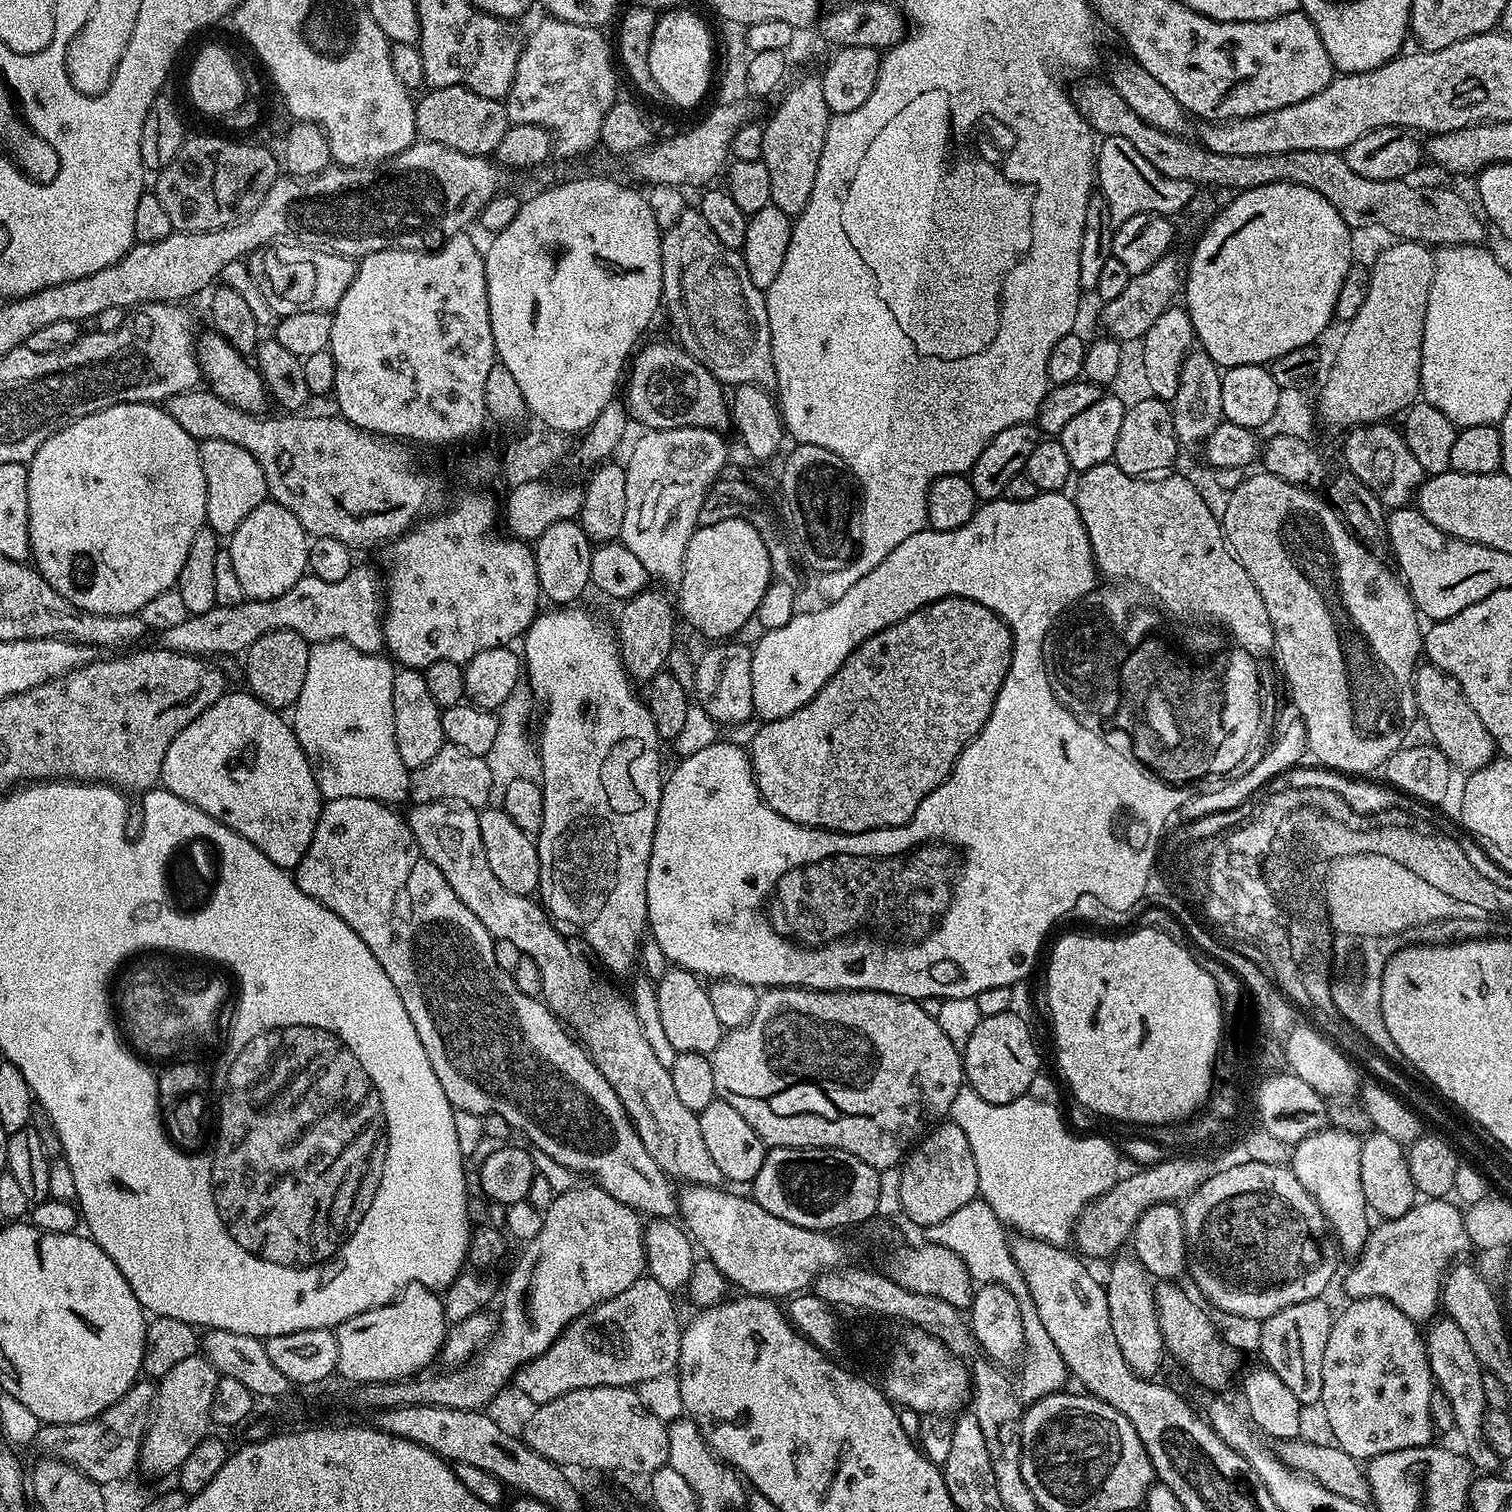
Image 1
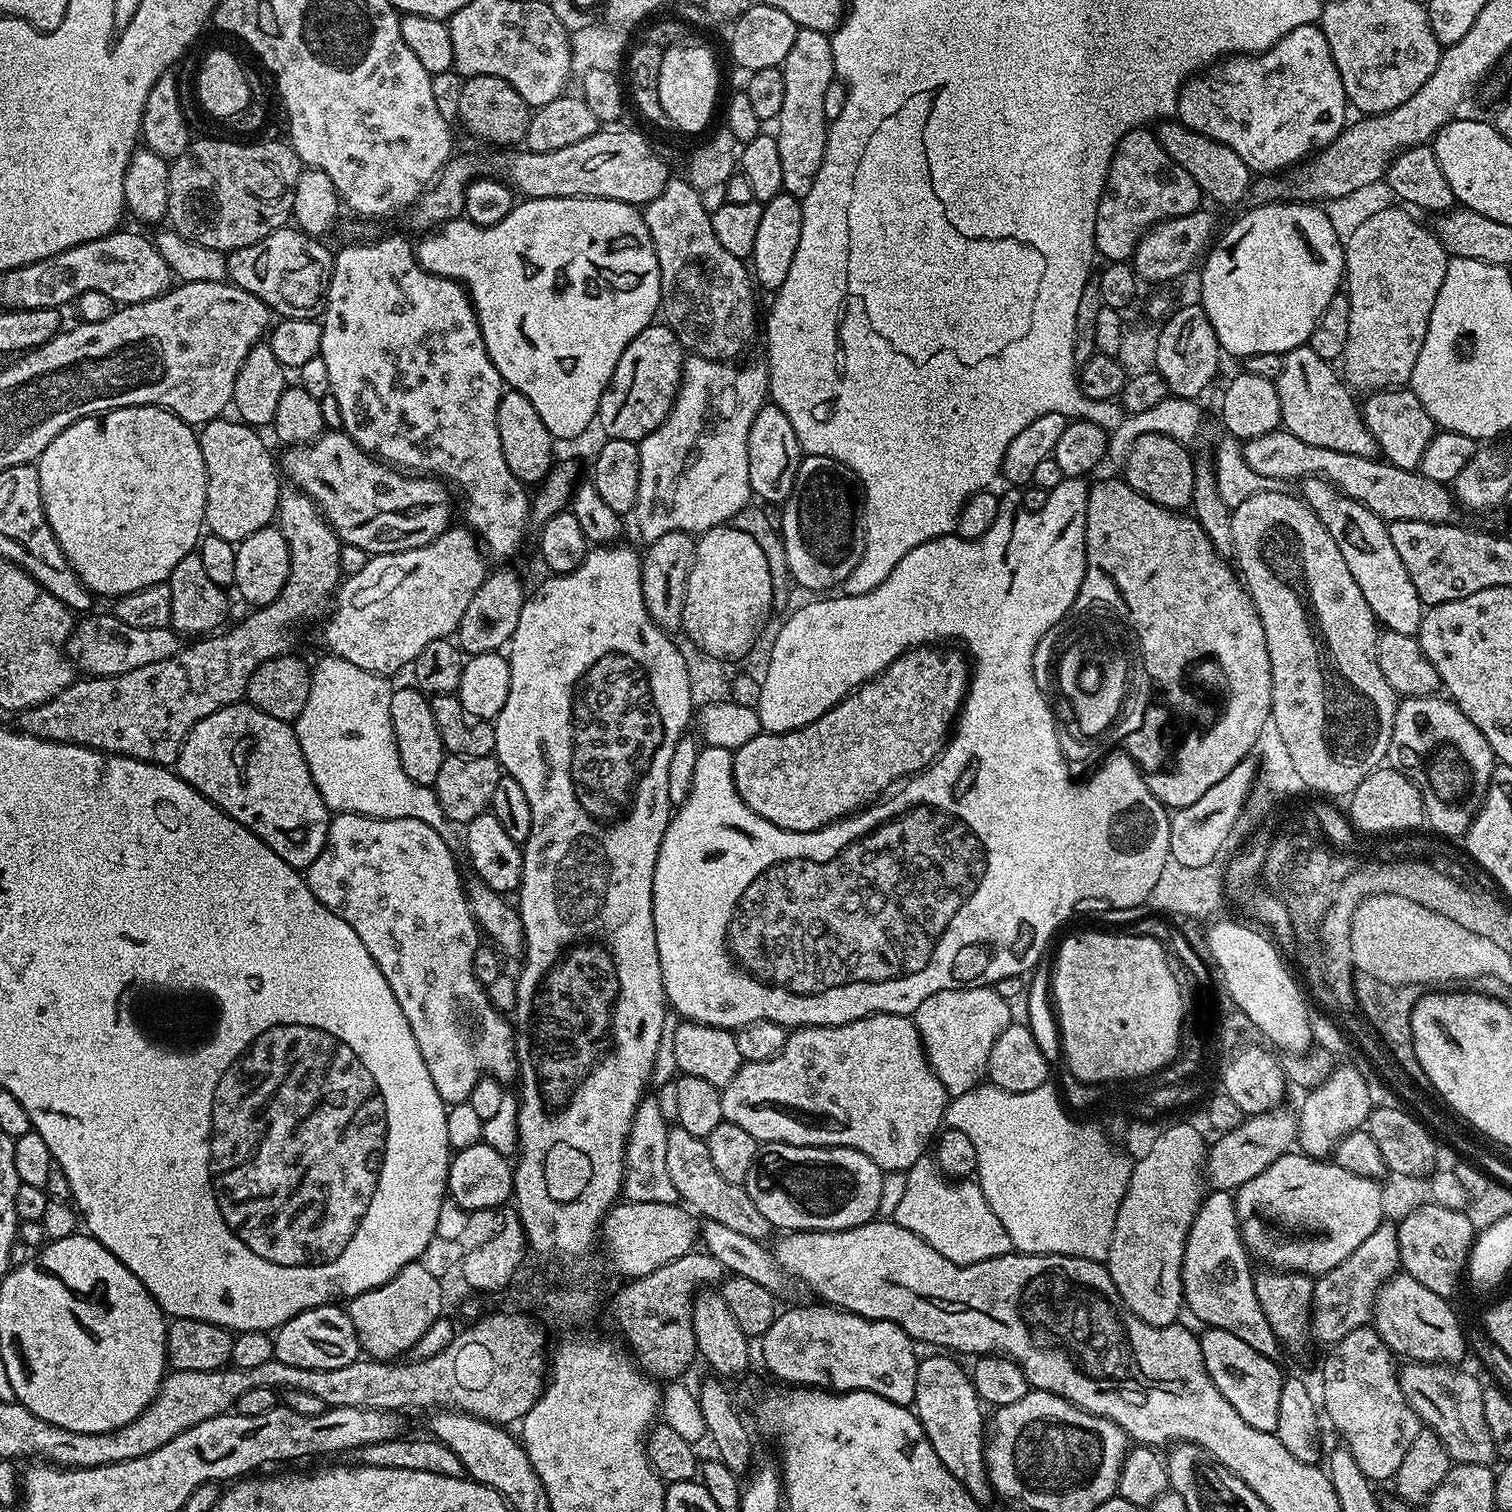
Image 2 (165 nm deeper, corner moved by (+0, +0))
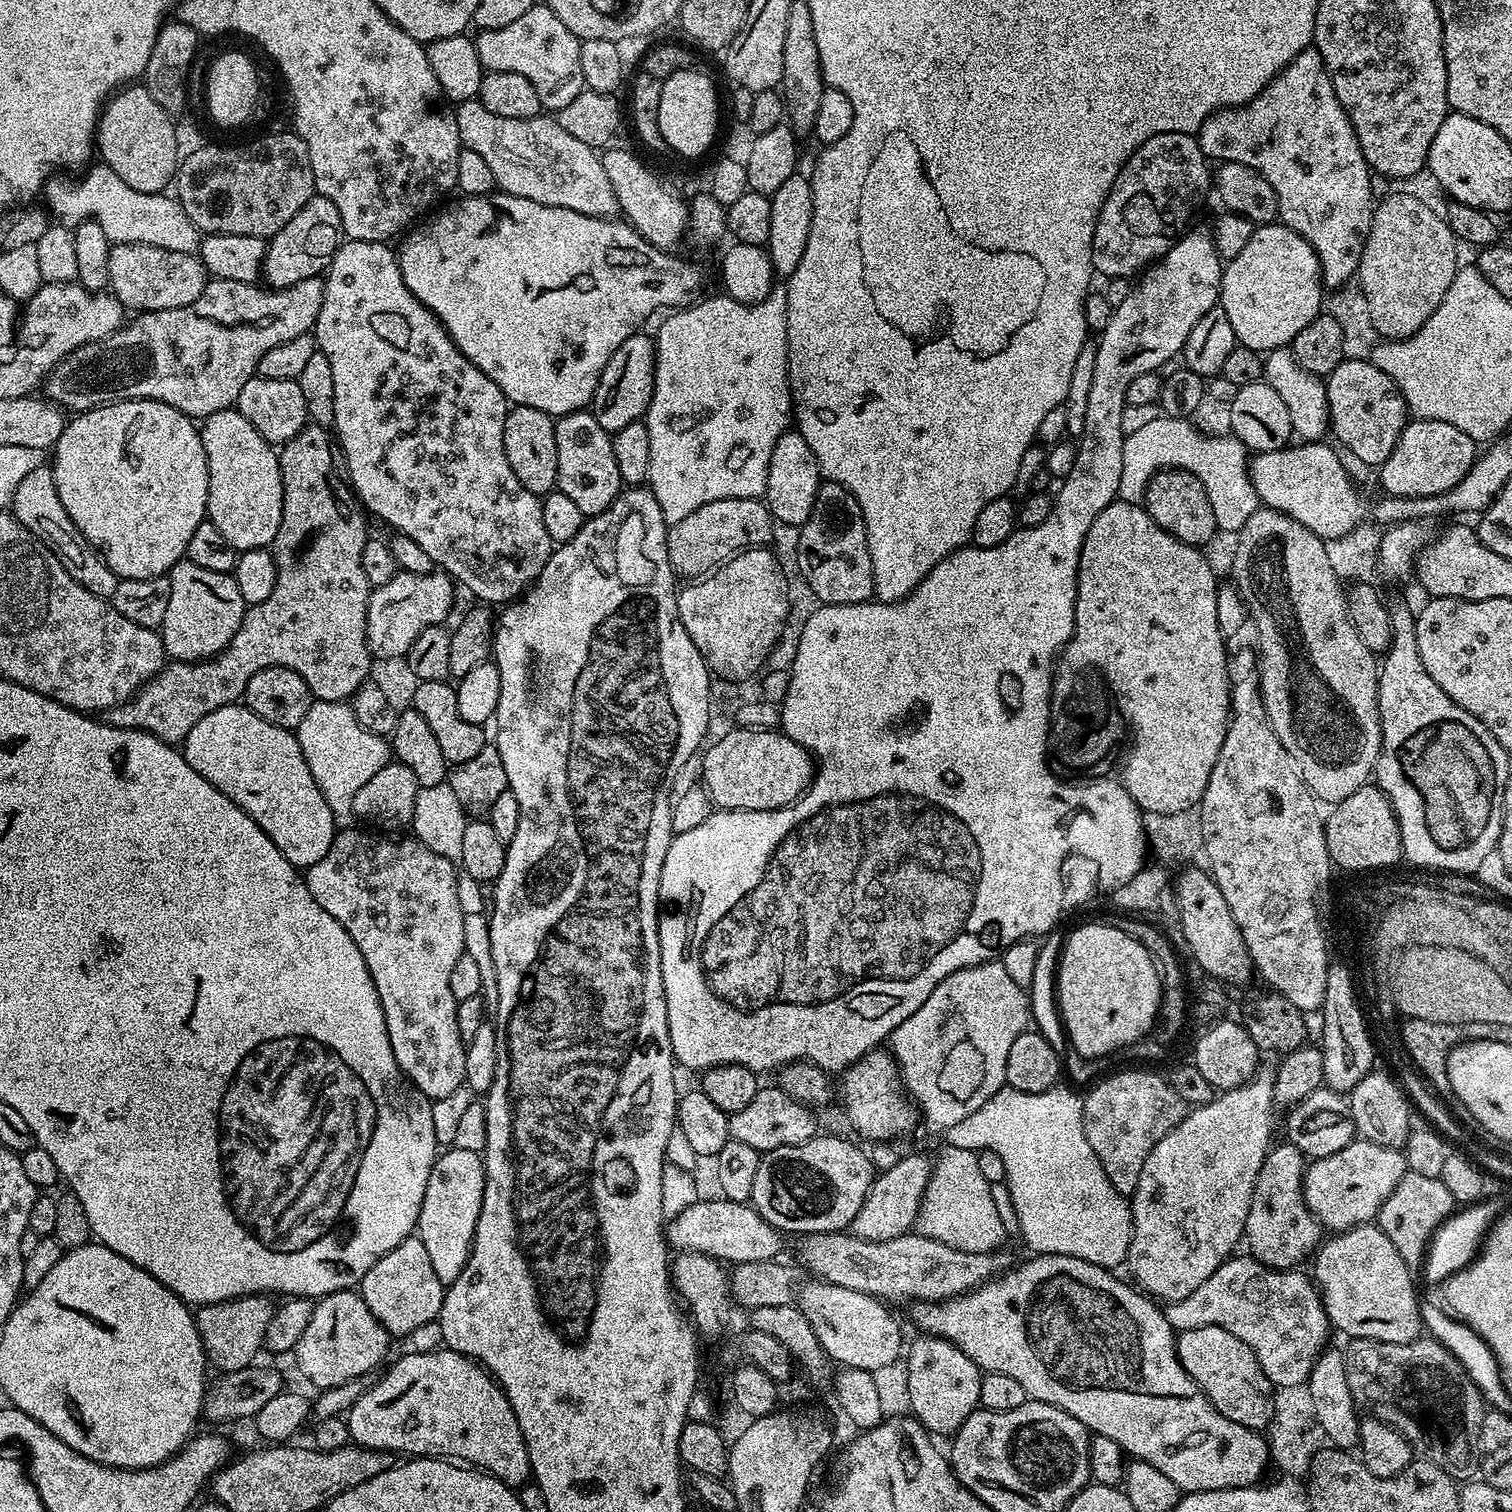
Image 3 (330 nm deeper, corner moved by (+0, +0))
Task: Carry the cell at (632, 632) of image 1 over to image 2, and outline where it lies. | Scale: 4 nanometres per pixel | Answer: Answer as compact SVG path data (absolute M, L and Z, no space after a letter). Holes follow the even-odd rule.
M671 532L662 534L662 538L651 541L645 548L648 549L642 552L640 581L646 610L660 628L679 629L684 619L686 586L696 557L696 540L690 532Z

